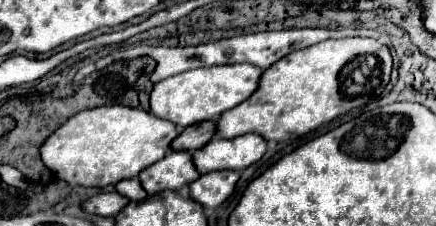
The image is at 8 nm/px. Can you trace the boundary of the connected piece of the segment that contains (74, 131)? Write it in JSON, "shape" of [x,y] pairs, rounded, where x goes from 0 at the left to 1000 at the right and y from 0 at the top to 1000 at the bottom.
{"shape":[[[287,465],[222,473],[167,509],[94,650],[94,704],[131,792],[186,827],[245,827],[314,783],[342,730],[369,712],[392,624],[411,597],[392,535],[365,527],[328,482]]]}

